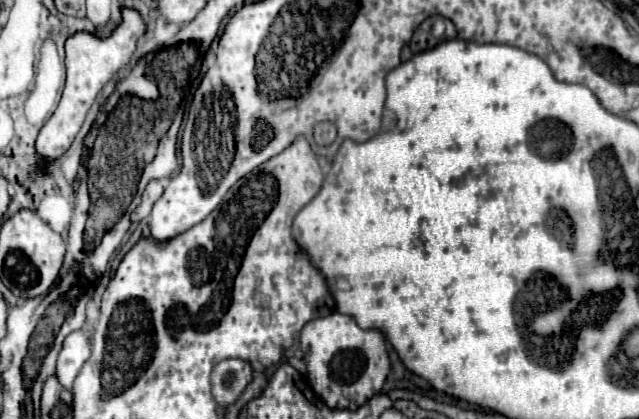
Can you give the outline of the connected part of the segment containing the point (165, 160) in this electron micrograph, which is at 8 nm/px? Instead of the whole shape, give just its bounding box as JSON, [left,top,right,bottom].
[138,107,185,196]

